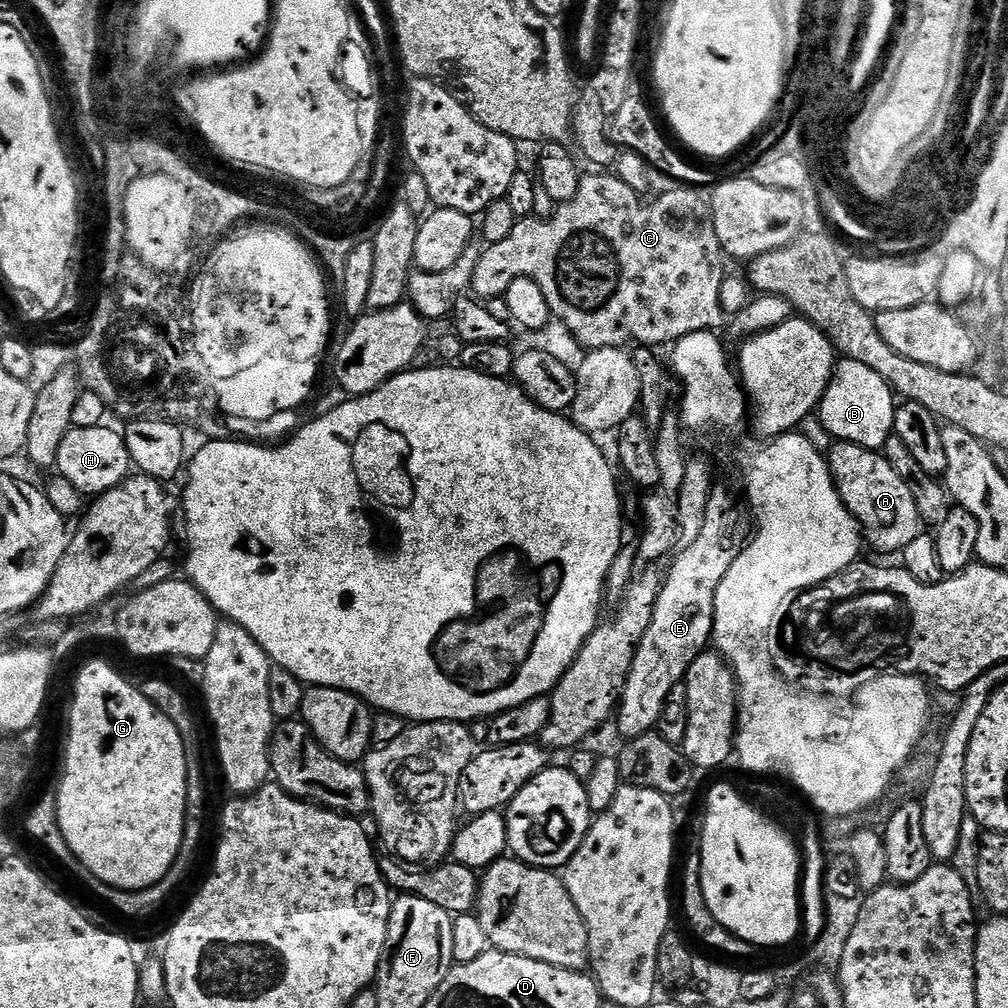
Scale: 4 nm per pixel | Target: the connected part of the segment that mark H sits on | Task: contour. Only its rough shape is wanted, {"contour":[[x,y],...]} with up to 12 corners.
{"contour":[[72,427],[55,471],[88,498],[134,468],[123,435]]}

